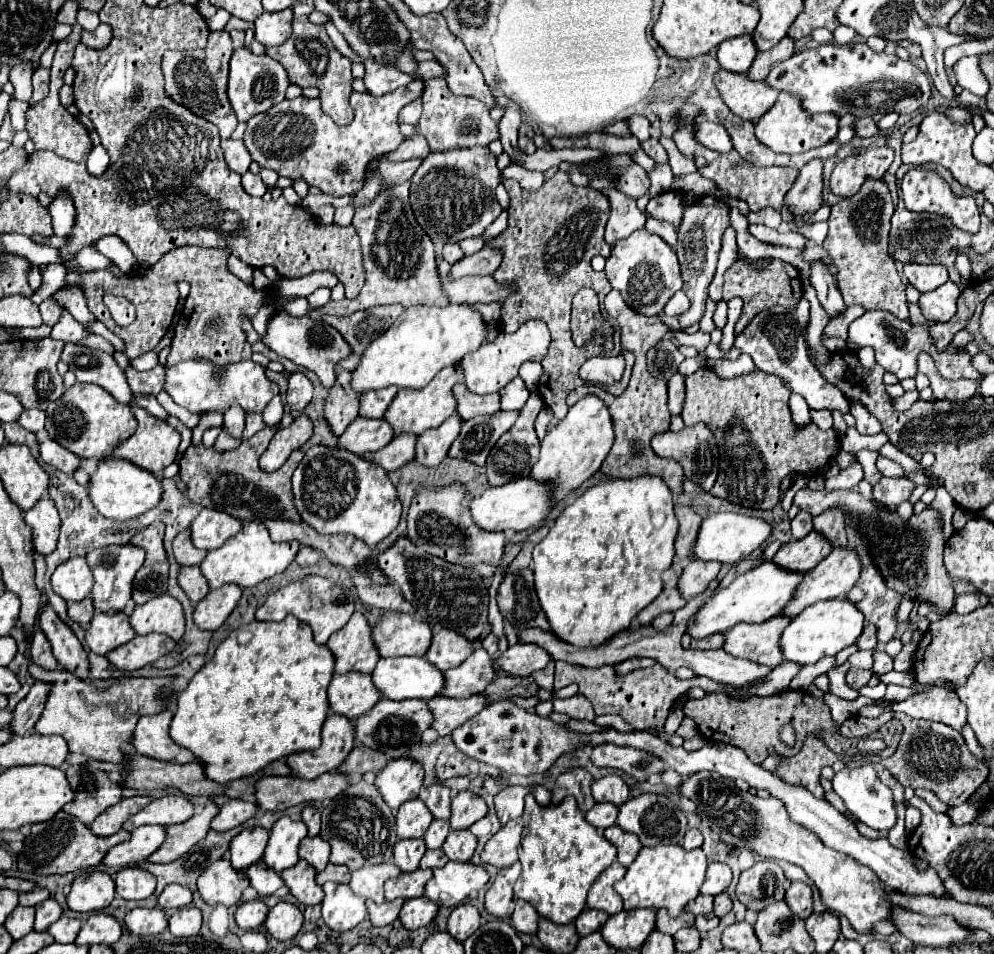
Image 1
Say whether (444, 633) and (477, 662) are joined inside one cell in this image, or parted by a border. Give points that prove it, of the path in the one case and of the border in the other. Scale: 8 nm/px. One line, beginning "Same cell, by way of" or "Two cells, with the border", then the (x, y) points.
Two cells, with the border (444, 673), (447, 670), (450, 670), (451, 668), (456, 668), (457, 666), (460, 666), (469, 656), (471, 656), (471, 654), (475, 651), (477, 642)

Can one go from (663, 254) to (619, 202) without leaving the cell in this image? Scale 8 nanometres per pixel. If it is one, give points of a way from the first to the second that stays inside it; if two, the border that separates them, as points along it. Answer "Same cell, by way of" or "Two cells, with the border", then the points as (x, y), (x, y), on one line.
Two cells, with the border (612, 247), (615, 244), (618, 244), (621, 240), (628, 238), (631, 234), (633, 234), (633, 232), (635, 232), (635, 230), (640, 230), (644, 227)

